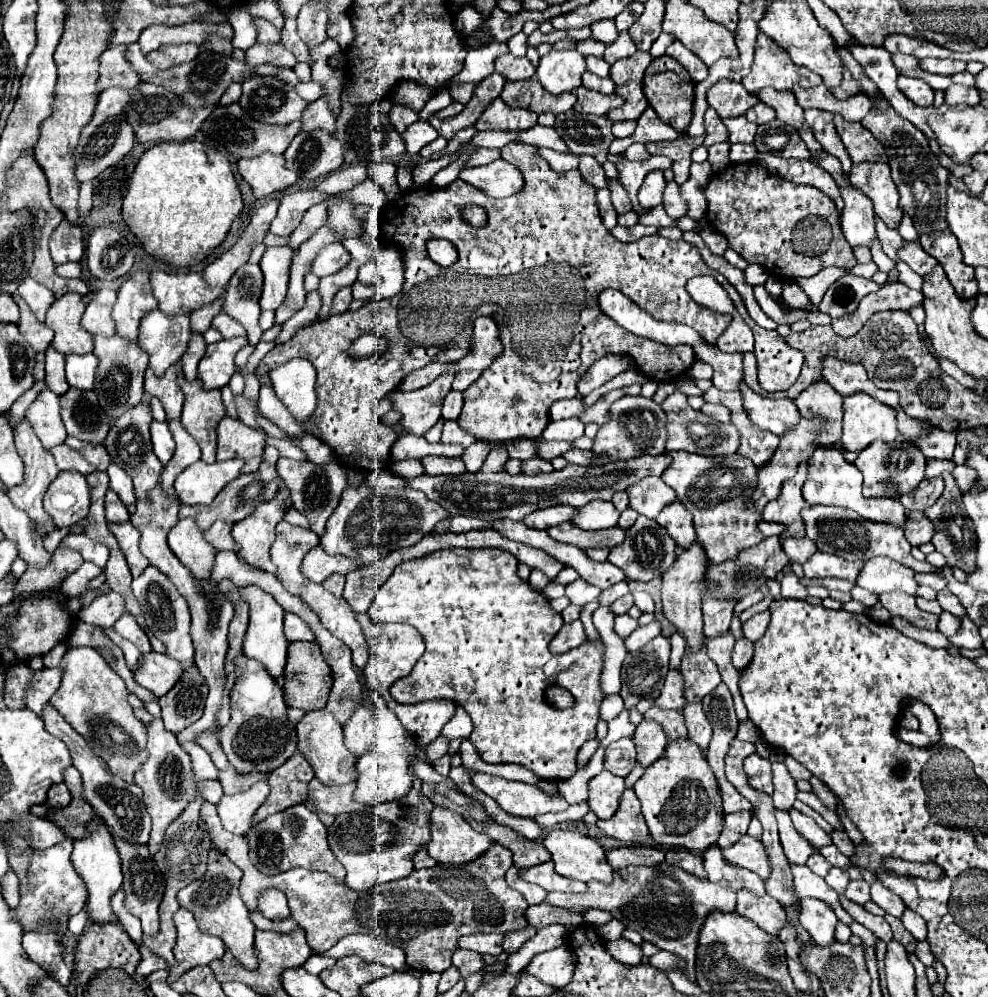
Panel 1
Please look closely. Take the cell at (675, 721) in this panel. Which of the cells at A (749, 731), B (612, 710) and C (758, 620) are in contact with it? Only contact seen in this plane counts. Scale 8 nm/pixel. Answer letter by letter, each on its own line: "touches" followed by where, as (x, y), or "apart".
A: apart
B: apart
C: apart

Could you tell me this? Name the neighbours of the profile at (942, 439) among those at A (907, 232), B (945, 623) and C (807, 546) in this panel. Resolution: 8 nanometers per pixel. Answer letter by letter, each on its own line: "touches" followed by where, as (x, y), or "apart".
A: apart
B: apart
C: apart

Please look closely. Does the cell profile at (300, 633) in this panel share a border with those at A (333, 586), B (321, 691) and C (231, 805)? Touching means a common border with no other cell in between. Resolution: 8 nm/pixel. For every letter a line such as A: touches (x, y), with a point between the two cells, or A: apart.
A: apart
B: touches (302, 640)
C: apart

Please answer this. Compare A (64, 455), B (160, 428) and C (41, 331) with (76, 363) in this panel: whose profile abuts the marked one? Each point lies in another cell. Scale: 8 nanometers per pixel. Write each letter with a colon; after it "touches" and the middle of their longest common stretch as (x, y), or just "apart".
A: apart
B: apart
C: apart

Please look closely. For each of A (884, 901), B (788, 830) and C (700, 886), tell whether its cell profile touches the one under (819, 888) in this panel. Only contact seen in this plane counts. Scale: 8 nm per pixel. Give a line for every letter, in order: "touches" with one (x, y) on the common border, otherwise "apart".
A: apart
B: touches (798, 863)
C: apart

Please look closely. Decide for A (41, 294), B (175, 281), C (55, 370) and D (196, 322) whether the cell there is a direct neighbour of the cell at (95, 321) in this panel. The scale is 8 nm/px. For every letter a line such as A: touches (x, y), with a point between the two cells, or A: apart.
A: apart
B: apart
C: apart
D: apart

